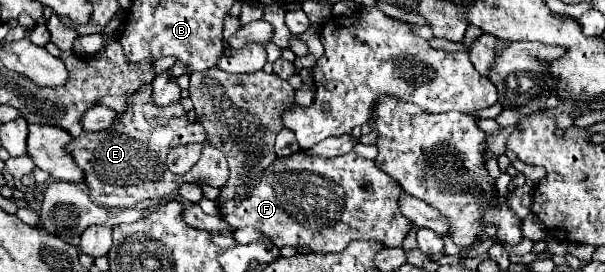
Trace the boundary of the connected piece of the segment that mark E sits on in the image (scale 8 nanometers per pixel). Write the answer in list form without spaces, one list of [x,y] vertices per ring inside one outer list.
[[[145,84],[143,88],[139,88],[137,92],[133,92],[127,98],[127,110],[117,114],[115,124],[111,124],[111,128],[107,128],[103,132],[83,132],[81,136],[73,138],[67,144],[67,152],[73,156],[75,164],[83,170],[83,182],[89,188],[89,194],[95,200],[95,204],[109,206],[109,208],[117,208],[117,206],[131,208],[143,200],[169,196],[181,186],[183,178],[173,174],[165,164],[169,148],[173,148],[177,144],[203,144],[203,142],[205,142],[205,132],[203,132],[201,124],[189,122],[185,110],[181,106],[167,106],[167,108],[153,106],[151,84]]]

